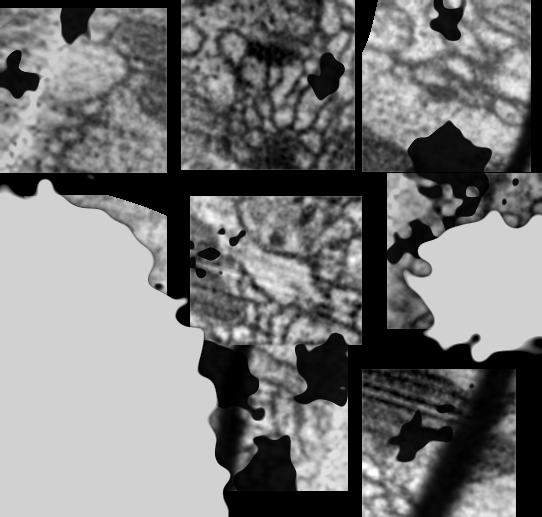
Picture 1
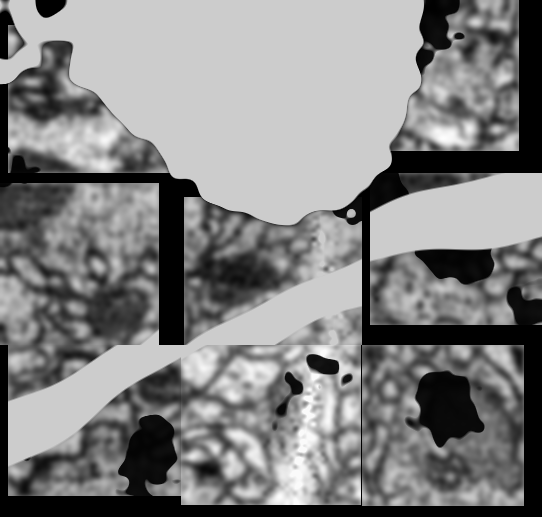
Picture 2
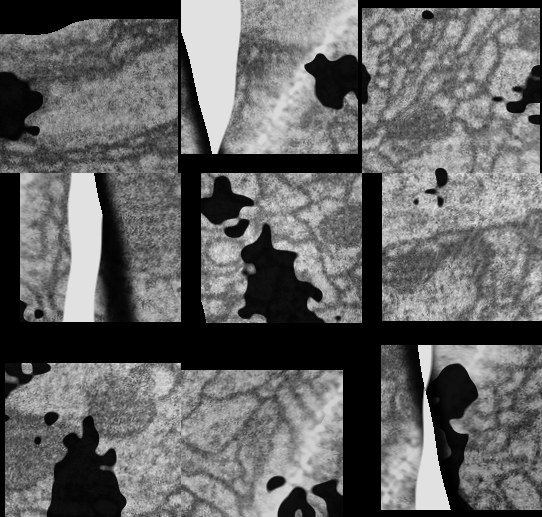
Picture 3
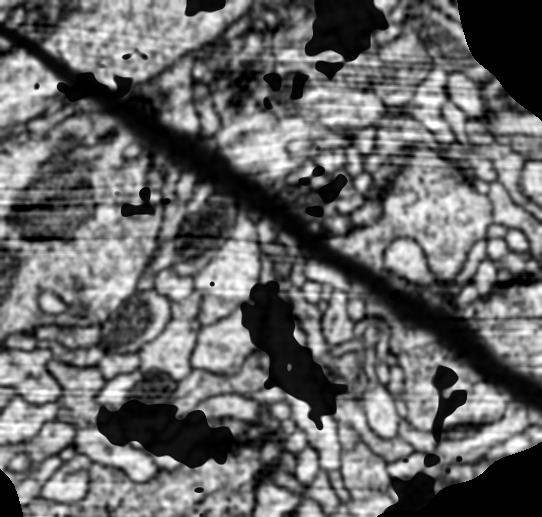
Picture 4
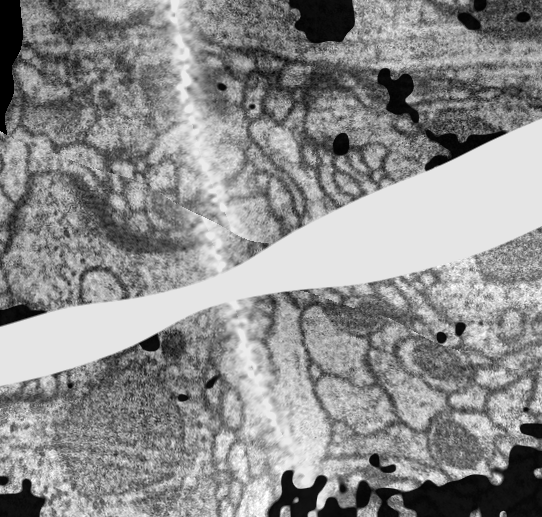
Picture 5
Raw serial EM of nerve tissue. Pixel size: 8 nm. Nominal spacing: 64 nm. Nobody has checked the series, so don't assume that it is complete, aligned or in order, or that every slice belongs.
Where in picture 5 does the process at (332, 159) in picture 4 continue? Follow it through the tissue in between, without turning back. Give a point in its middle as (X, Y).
(159, 179)

